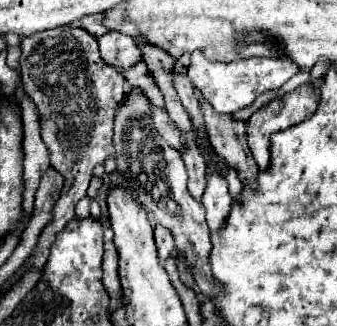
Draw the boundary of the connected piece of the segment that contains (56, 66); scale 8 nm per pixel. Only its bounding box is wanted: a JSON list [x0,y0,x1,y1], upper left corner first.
[16,26,124,282]

